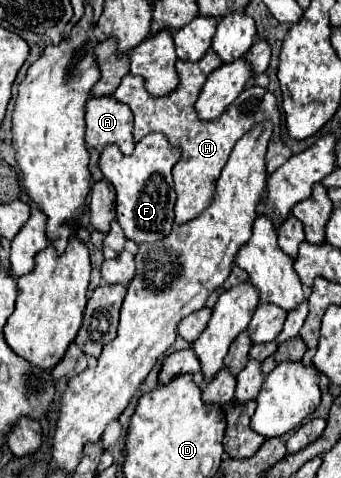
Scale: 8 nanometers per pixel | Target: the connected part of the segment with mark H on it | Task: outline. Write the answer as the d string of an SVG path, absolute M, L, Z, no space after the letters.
M210 49L200 61L192 63L192 61L178 61L176 63L176 71L180 77L180 85L176 91L172 91L166 97L150 97L144 91L144 81L140 77L134 75L126 75L120 83L120 87L116 89L114 97L120 103L126 103L132 113L134 113L134 141L138 143L144 135L160 131L162 135L166 135L168 143L172 143L174 149L180 149L180 161L174 165L172 169L172 177L174 177L174 191L176 191L176 223L188 223L190 219L198 217L210 203L212 203L212 195L214 195L214 187L216 181L220 177L220 171L224 167L224 163L230 157L232 147L236 145L236 141L248 133L256 123L264 121L264 119L272 119L274 121L274 135L270 139L268 145L268 153L266 153L266 163L268 163L268 173L276 171L284 161L290 159L292 151L280 141L280 113L276 107L276 97L262 89L262 87L248 87L244 89L236 101L230 103L230 107L214 121L200 121L196 119L196 111L194 111L194 103L198 99L198 93L208 77L208 73L212 73L214 69L218 69L222 65L220 57Z

